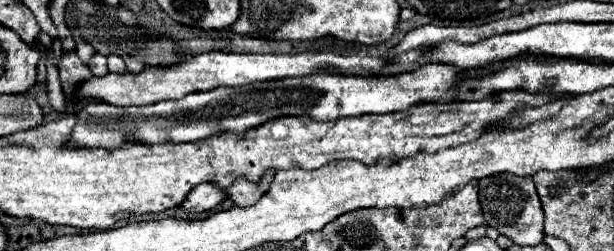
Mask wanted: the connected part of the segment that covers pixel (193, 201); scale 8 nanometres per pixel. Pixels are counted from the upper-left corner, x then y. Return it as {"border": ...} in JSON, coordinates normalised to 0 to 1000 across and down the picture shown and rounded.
{"border":[[[324,733],[318,741],[305,789],[298,797],[295,829],[301,845],[334,845],[334,837],[344,837],[350,829],[360,797],[366,789],[363,757],[357,757],[353,741],[344,741],[344,733]]]}

